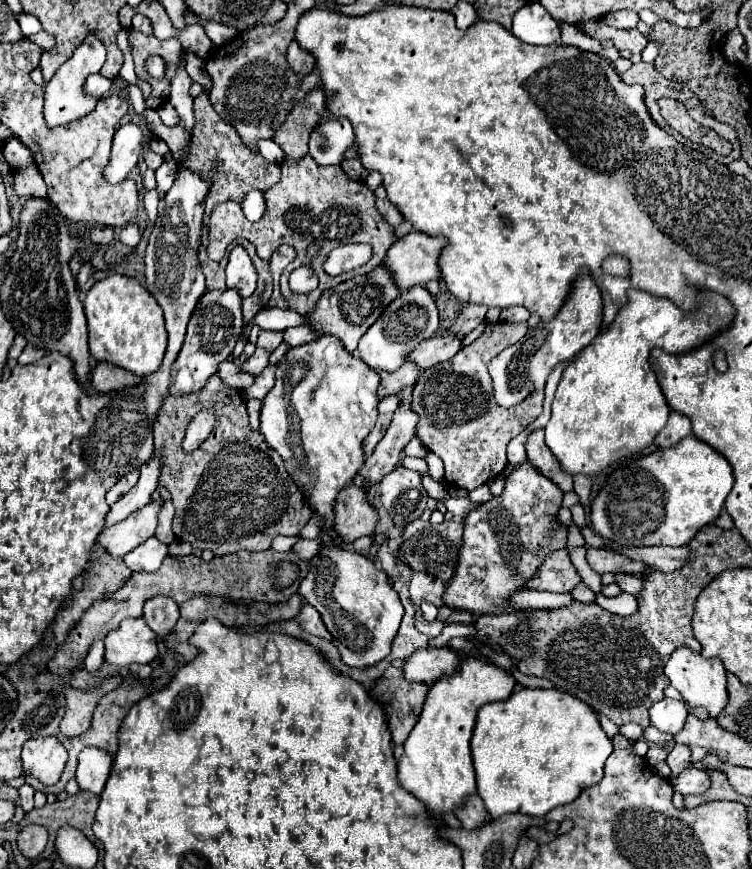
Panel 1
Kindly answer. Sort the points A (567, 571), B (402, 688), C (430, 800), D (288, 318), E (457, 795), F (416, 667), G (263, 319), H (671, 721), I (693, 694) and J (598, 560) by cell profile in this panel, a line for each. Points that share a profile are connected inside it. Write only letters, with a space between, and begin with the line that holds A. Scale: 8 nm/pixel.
A
B
C E
D G
F
H
I
J

